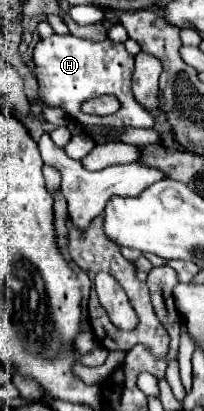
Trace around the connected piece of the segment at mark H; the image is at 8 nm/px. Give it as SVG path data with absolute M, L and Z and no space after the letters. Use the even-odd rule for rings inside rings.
M52 34L48 38L40 38L34 48L34 66L38 78L40 100L48 106L64 108L70 118L80 124L100 124L100 126L134 126L134 128L152 128L154 116L146 112L142 104L134 102L132 94L132 72L134 72L134 56L124 48L124 44L112 42L110 38L102 42L84 40L72 34ZM114 94L120 100L120 110L112 116L94 116L84 114L82 102L88 98Z

